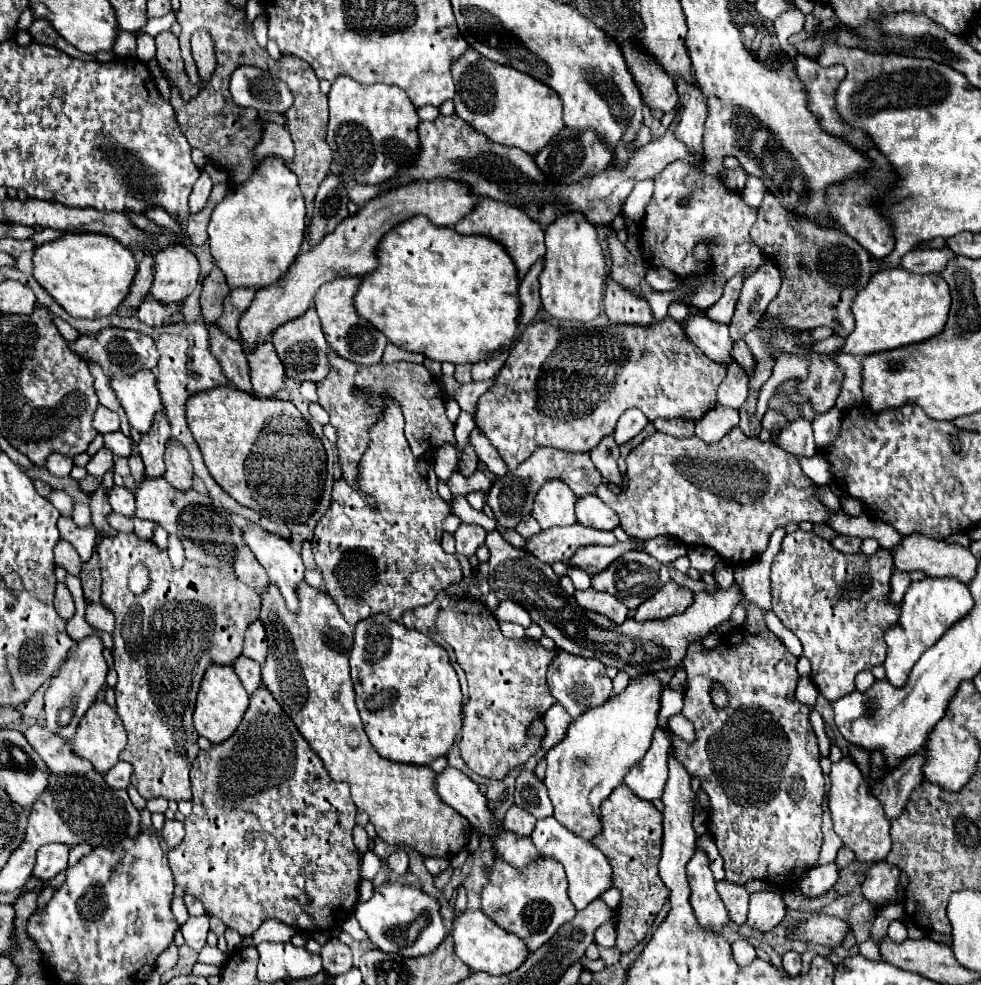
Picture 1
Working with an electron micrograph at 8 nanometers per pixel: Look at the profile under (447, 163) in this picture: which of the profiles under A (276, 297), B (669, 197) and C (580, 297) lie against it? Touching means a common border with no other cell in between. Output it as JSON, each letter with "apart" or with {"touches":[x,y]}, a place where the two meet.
{"A":{"touches":[424,180]},"B":{"touches":[672,162]},"C":{"touches":[573,211]}}

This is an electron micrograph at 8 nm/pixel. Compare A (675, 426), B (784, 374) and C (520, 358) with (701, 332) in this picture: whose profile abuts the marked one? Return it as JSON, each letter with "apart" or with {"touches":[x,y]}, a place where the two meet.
{"A":"apart","B":"apart","C":{"touches":[700,349]}}

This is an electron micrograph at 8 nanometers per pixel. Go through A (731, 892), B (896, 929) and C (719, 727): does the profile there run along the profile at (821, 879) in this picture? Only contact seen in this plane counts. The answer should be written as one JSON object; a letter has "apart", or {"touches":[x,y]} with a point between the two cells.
{"A":"apart","B":"apart","C":{"touches":[803,873]}}

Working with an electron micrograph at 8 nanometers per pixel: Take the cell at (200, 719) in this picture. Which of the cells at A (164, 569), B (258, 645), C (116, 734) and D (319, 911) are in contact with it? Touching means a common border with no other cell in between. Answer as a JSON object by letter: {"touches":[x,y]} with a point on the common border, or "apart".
{"A":{"touches":[197,693]},"B":"apart","C":"apart","D":{"touches":[238,724]}}

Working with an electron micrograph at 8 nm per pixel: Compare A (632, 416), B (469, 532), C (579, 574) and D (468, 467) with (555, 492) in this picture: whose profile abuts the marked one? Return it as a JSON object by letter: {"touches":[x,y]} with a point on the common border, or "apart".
{"A":"apart","B":"apart","C":"apart","D":"apart"}

